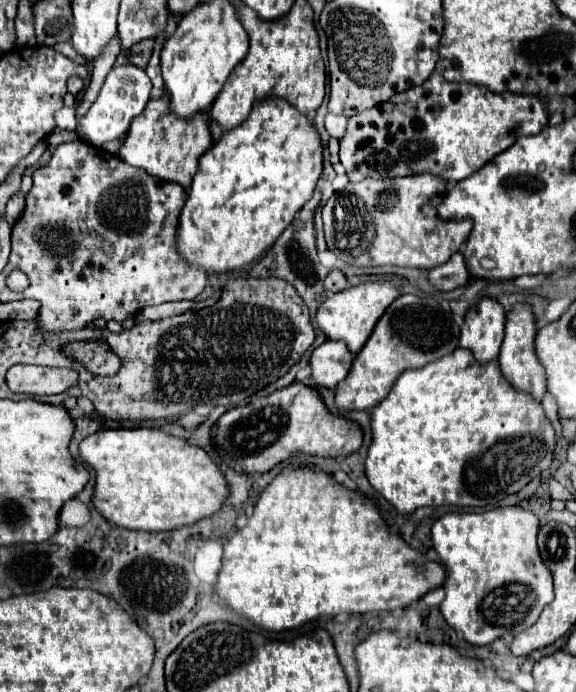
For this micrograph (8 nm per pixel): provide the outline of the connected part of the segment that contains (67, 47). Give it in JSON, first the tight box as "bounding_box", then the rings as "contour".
{"bounding_box":[54,43,86,63],"contour":[[[58,43],[56,47],[54,47],[58,53],[62,53],[62,55],[66,55],[66,57],[70,57],[72,61],[76,61],[76,63],[86,63],[86,59],[84,57],[80,57],[74,49],[72,49],[72,45],[70,43]]]}

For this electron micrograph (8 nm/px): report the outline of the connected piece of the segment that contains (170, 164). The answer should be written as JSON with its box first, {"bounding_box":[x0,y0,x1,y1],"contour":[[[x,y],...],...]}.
{"bounding_box":[116,95,212,189],"contour":[[[166,95],[156,101],[148,101],[146,109],[132,121],[128,135],[116,155],[120,161],[140,167],[156,179],[178,183],[186,189],[190,187],[198,169],[198,159],[212,147],[212,135],[208,131],[206,119],[208,115],[202,113],[202,117],[194,117],[194,121],[178,121],[178,117],[174,117],[166,105]]]}

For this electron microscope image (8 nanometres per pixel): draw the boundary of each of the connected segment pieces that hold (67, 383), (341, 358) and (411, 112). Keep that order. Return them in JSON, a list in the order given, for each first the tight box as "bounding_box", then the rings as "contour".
[{"bounding_box":[6,365,78,395],"contour":[[[14,365],[8,370],[6,381],[14,393],[18,391],[32,395],[56,395],[78,385],[78,373],[74,369]]]},{"bounding_box":[310,341,354,389],"contour":[[[324,341],[318,349],[314,349],[310,357],[312,379],[320,387],[334,389],[350,371],[354,355],[342,345],[342,341]]]},{"bounding_box":[340,73,548,187],"contour":[[[434,73],[434,75],[432,75],[428,81],[424,81],[422,85],[412,87],[412,89],[408,89],[408,91],[404,91],[404,93],[398,93],[398,95],[394,95],[392,99],[388,99],[386,103],[376,105],[374,109],[366,109],[366,111],[362,111],[362,113],[350,117],[350,119],[348,119],[348,129],[346,129],[344,137],[340,139],[340,163],[342,163],[344,169],[346,169],[346,177],[348,177],[350,181],[354,181],[354,183],[356,183],[356,181],[362,181],[362,179],[366,179],[366,177],[372,177],[372,179],[392,179],[392,177],[408,177],[408,175],[418,175],[418,173],[432,173],[432,175],[442,177],[442,179],[448,183],[448,187],[450,187],[450,185],[454,185],[454,183],[466,179],[466,177],[470,177],[472,173],[476,173],[486,161],[490,161],[490,159],[496,157],[498,153],[502,153],[502,151],[506,151],[508,147],[512,147],[520,137],[524,137],[524,135],[536,135],[540,129],[546,127],[546,123],[548,123],[548,113],[546,113],[544,105],[536,101],[536,97],[530,97],[530,95],[516,95],[516,93],[502,93],[502,95],[496,95],[496,93],[490,93],[490,91],[478,87],[478,85],[448,85],[448,81],[442,81],[442,77],[438,77],[438,75]]]}]

